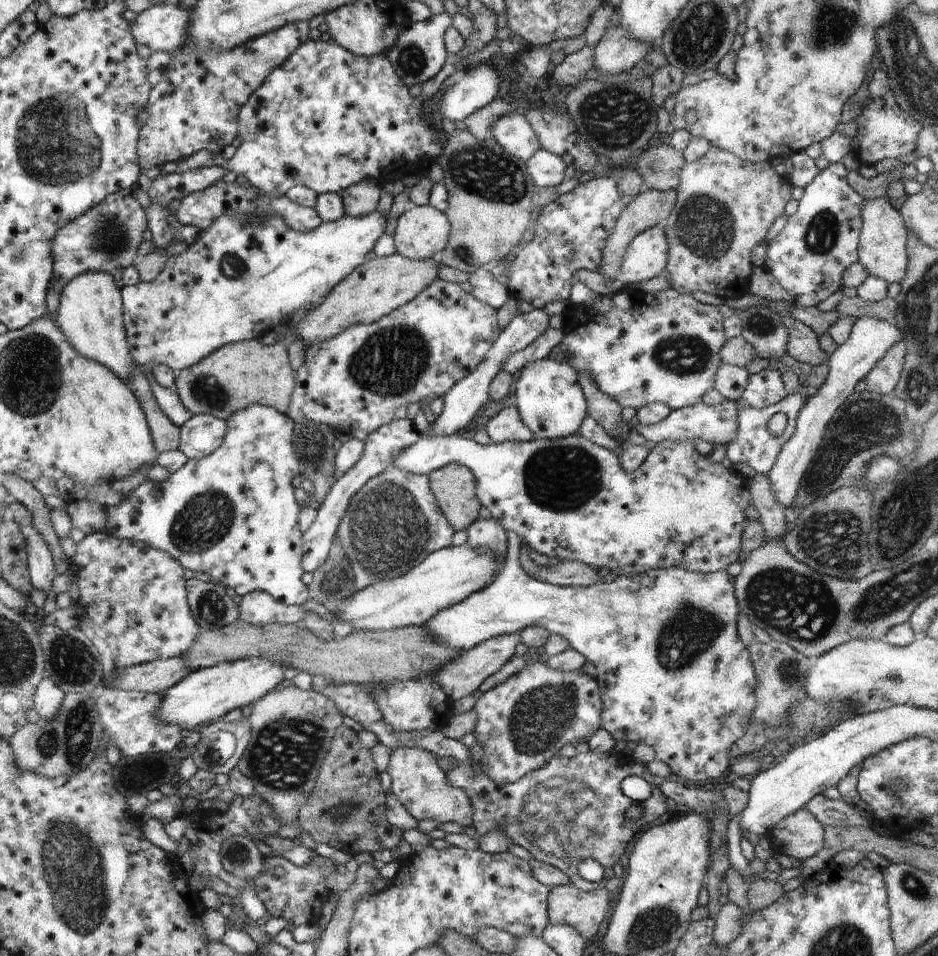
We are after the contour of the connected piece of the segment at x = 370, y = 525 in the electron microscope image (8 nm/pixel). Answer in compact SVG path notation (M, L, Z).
M392 468L371 478L351 496L335 541L352 562L356 592L384 579L395 579L441 548L450 547L453 526L440 510L428 475Z

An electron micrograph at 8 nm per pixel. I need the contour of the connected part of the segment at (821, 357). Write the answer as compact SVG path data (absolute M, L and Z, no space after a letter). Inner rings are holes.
M781 316L782 324L786 327L789 334L787 351L792 358L795 358L799 364L806 362L808 364L826 364L829 359L818 343L819 336L809 326L802 324L799 320L790 317Z

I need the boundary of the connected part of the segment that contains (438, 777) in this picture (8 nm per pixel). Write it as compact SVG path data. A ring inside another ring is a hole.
M400 747L395 748L390 753L390 762L387 768L387 773L392 779L391 790L394 796L404 805L404 808L418 820L434 820L437 824L446 824L446 822L458 822L463 827L473 824L473 808L466 794L466 791L453 787L446 780L446 773L438 766L436 756L427 750L420 747Z

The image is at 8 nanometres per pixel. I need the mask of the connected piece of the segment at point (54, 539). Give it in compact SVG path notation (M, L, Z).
M6 476L2 484L10 494L10 499L21 502L33 516L33 528L42 535L44 542L49 546L54 564L60 572L66 570L64 552L58 546L58 535L55 533L54 525L51 523L51 509L47 505L46 497L36 490L33 483L24 481L23 478Z

